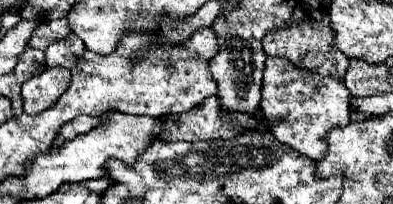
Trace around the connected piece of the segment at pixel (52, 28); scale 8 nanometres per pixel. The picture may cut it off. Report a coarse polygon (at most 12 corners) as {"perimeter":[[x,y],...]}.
{"perimeter":[[66,20],[40,22],[28,48],[46,50],[70,34]]}

